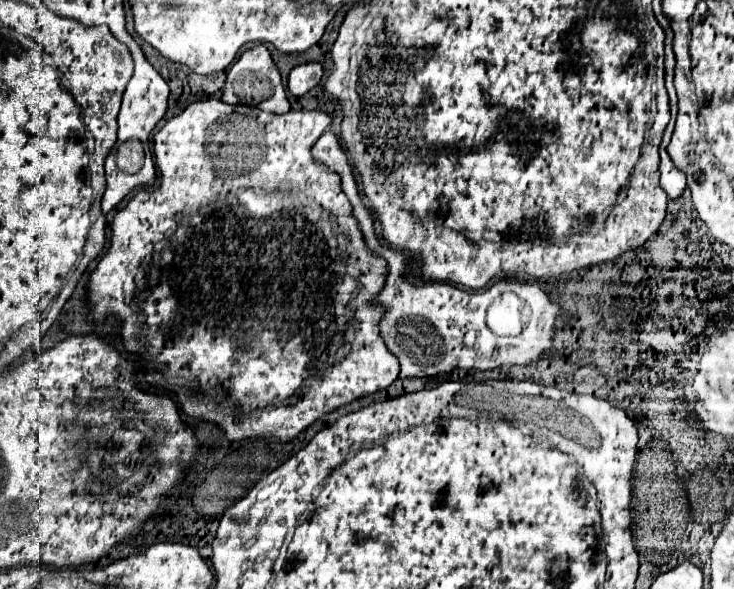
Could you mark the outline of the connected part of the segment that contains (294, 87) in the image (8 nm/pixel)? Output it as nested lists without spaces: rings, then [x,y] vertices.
[[[303,63],[291,69],[287,85],[293,95],[305,95],[321,81],[321,77],[323,77],[321,63]]]

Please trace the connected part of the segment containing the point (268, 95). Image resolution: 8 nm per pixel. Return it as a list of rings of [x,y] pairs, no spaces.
[[[255,45],[247,51],[243,51],[239,55],[239,59],[229,67],[221,101],[233,103],[233,105],[239,105],[239,103],[251,105],[251,107],[257,107],[257,109],[269,111],[269,113],[287,113],[289,111],[289,101],[287,101],[287,95],[285,95],[285,89],[281,83],[279,69],[275,67],[271,53],[267,51],[265,45]]]

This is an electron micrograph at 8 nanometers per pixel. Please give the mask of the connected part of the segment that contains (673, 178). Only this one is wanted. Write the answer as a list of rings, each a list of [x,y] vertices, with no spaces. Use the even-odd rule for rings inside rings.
[[[671,115],[671,121],[665,129],[665,135],[663,135],[663,143],[661,143],[661,165],[659,165],[659,171],[661,171],[661,187],[665,189],[665,193],[669,195],[669,199],[675,199],[683,193],[685,189],[685,175],[675,169],[669,153],[667,153],[667,145],[669,145],[669,139],[671,139],[671,133],[673,133],[673,127],[675,127],[675,115]]]

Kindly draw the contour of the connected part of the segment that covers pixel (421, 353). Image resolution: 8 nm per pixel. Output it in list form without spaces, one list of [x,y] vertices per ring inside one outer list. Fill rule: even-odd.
[[[327,131],[323,133],[317,143],[311,149],[311,155],[315,161],[323,163],[325,167],[333,169],[337,175],[341,175],[343,181],[343,193],[347,195],[349,203],[353,205],[353,217],[359,223],[359,229],[363,233],[365,245],[377,253],[381,259],[387,261],[387,281],[381,289],[381,293],[375,297],[375,305],[381,305],[385,309],[381,317],[381,337],[387,345],[387,349],[397,355],[401,363],[401,377],[433,377],[439,373],[447,373],[455,367],[463,369],[493,369],[499,365],[527,365],[535,361],[539,355],[551,351],[551,335],[555,327],[555,317],[561,313],[559,305],[553,303],[537,285],[529,283],[495,283],[491,289],[485,291],[463,291],[457,287],[451,287],[449,283],[429,282],[425,284],[413,284],[403,281],[405,261],[407,257],[399,251],[393,251],[389,247],[383,247],[375,235],[371,211],[361,203],[359,191],[349,167],[349,161],[337,141],[337,137]],[[513,291],[517,293],[531,309],[529,323],[523,327],[523,343],[509,343],[503,345],[503,339],[497,337],[485,323],[489,305],[501,297],[503,293]]]

